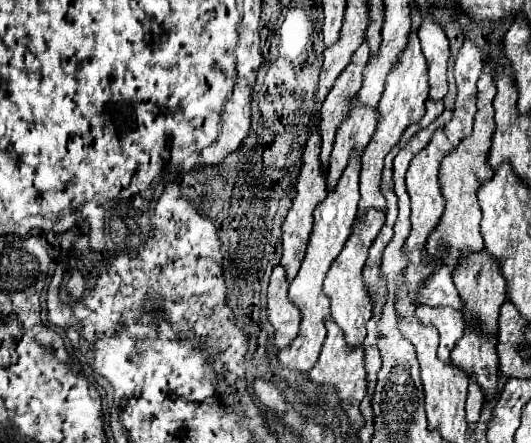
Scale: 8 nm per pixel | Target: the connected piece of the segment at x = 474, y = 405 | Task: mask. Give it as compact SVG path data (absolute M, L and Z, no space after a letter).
M470 381L468 401L466 401L466 417L470 417L472 425L478 421L480 409L482 409L482 393L478 393L478 387L474 385L474 381Z

